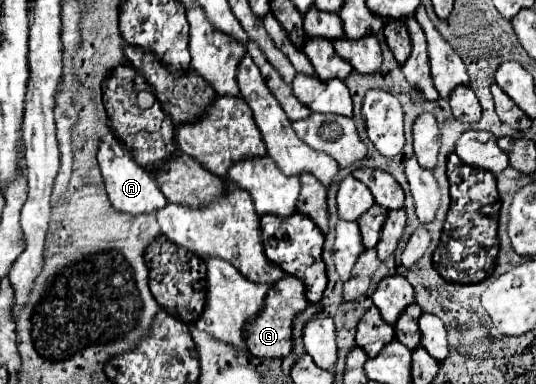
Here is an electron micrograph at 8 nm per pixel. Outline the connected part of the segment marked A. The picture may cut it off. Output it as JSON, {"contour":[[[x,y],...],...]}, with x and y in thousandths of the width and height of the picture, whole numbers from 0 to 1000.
{"contour":[[[201,341],[190,362],[187,362],[187,383],[183,383],[183,430],[190,445],[190,466],[198,482],[198,503],[205,529],[220,544],[220,549],[235,549],[246,560],[261,560],[261,555],[284,555],[299,539],[306,539],[313,523],[302,508],[291,466],[284,461],[284,451],[269,435],[261,435],[246,398],[231,383],[231,372],[209,346]]]}

